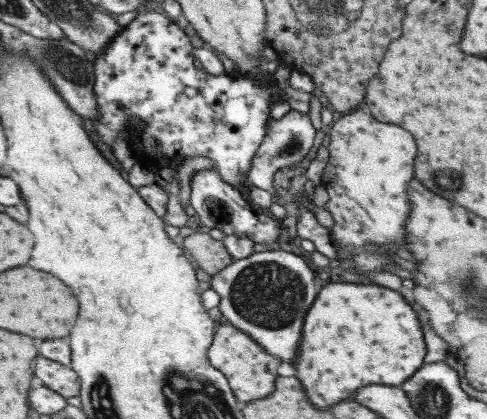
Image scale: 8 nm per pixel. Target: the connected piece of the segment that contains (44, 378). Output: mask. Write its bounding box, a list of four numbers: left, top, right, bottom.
[36,356,83,398]

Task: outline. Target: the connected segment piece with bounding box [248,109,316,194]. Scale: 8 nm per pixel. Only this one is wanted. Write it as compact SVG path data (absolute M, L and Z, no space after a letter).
M291 109L285 116L275 122L275 125L269 130L269 135L258 150L252 168L248 172L248 181L252 186L263 188L275 194L274 176L288 168L288 166L300 166L310 148L312 148L316 130L310 117L299 110Z

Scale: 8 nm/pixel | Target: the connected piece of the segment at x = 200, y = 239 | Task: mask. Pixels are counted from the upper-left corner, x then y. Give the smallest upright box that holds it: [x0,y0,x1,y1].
[183,232,236,278]

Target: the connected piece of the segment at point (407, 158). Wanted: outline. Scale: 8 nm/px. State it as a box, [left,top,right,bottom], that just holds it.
[321,108,418,274]

